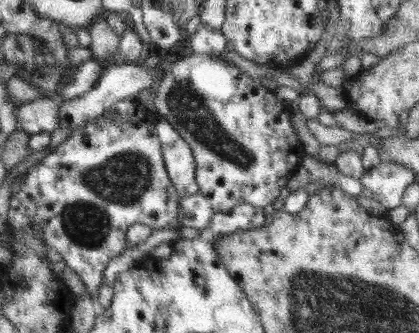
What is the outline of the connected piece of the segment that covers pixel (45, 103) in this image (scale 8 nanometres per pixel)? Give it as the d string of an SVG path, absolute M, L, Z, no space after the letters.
M60 91L52 98L40 98L20 104L18 129L30 135L54 131L59 127L58 109L61 104Z

